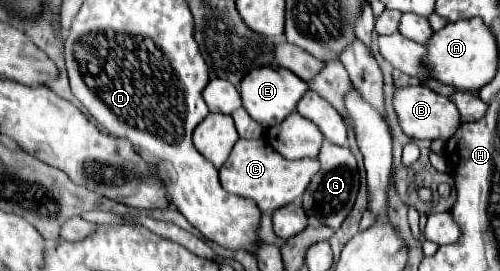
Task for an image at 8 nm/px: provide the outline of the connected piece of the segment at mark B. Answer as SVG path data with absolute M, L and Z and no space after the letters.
M409 86L409 88L399 88L393 98L393 108L399 116L399 124L403 132L411 138L417 140L449 140L461 126L459 112L455 104L447 96L441 96L433 92L427 86Z

